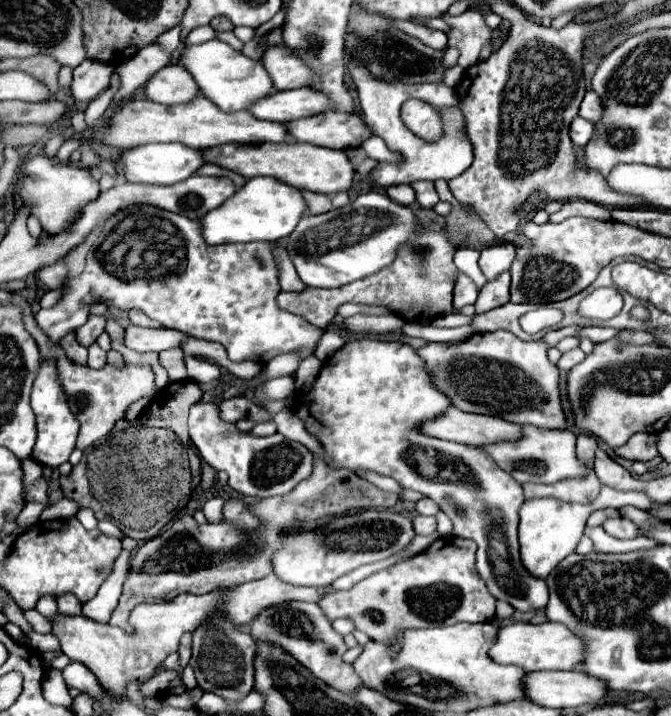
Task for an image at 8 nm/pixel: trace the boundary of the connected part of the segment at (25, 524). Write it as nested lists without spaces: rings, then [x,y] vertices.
[[[25,504],[25,508],[17,516],[17,524],[21,526],[21,530],[27,530],[31,524],[35,524],[43,508],[45,508],[43,504]]]

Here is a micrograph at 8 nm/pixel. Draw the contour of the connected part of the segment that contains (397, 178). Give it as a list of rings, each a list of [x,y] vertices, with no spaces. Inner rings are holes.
[[[351,62],[349,68],[351,68],[351,76],[355,80],[357,92],[359,92],[359,102],[361,102],[365,122],[369,124],[369,128],[375,136],[385,140],[385,144],[391,152],[397,152],[401,156],[399,162],[395,162],[395,164],[379,162],[369,172],[369,180],[375,186],[387,188],[387,186],[395,186],[395,184],[411,184],[415,180],[439,180],[439,178],[451,180],[471,166],[473,148],[471,148],[471,142],[467,140],[467,136],[463,134],[463,116],[461,116],[461,110],[457,108],[457,100],[455,100],[457,96],[451,88],[447,88],[445,84],[399,84],[399,82],[389,84],[389,82],[381,82],[375,76],[371,76],[367,72],[367,68],[359,66],[357,62]],[[409,98],[417,98],[417,100],[423,100],[423,102],[435,106],[435,110],[443,116],[445,134],[437,142],[421,140],[401,122],[399,110],[401,110],[401,104]]]

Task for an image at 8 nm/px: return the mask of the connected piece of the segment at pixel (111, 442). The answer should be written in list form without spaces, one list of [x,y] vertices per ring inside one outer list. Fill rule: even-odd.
[[[181,380],[165,386],[161,390],[161,396],[161,400],[177,402],[153,402],[163,406],[149,408],[149,426],[127,426],[125,430],[111,432],[95,446],[93,452],[85,456],[91,494],[95,496],[95,500],[99,500],[105,514],[117,520],[117,524],[121,524],[123,528],[149,530],[165,514],[183,508],[193,488],[201,482],[201,462],[195,446],[191,446],[189,468],[187,434],[187,412],[191,404],[201,400],[201,390],[197,382]],[[157,422],[165,422],[165,426],[157,426]]]

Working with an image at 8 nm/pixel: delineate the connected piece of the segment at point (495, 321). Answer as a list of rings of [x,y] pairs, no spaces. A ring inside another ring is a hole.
[[[505,304],[499,308],[493,308],[491,312],[483,312],[483,314],[475,314],[471,326],[475,328],[475,332],[495,332],[495,330],[509,330],[513,334],[517,334],[523,340],[533,340],[533,336],[525,334],[519,328],[519,318],[521,314],[527,312],[527,304]]]

